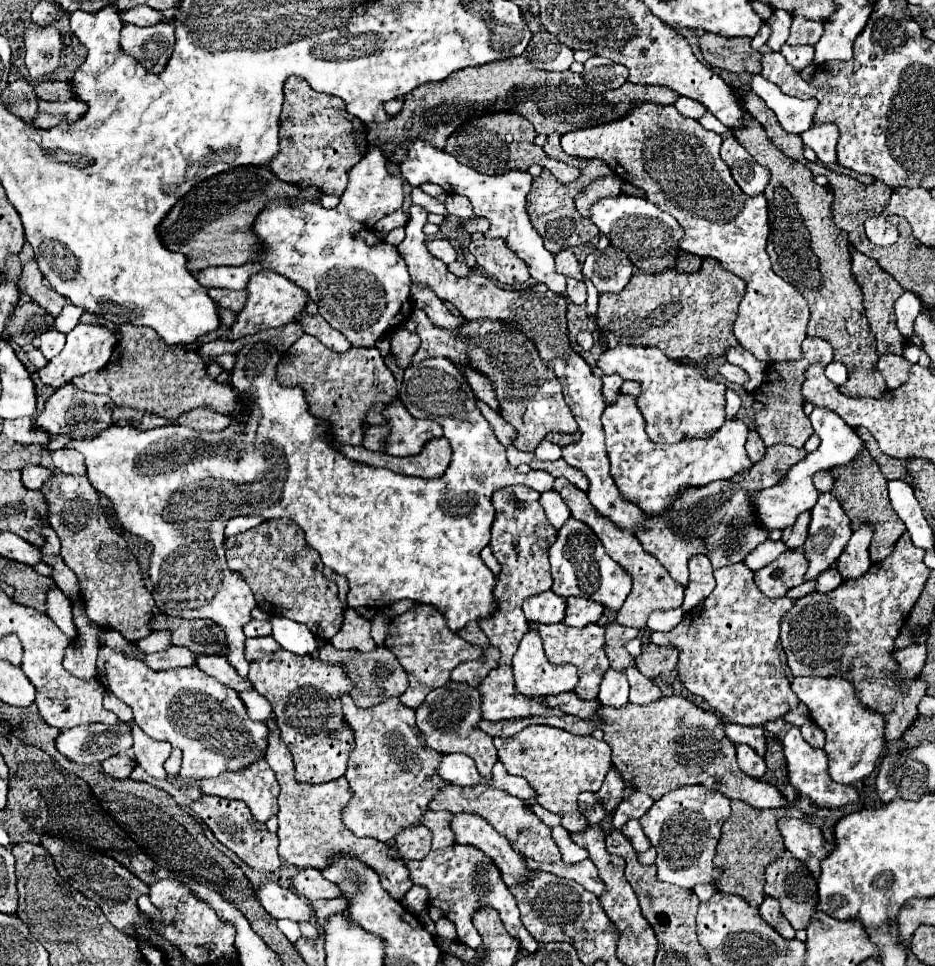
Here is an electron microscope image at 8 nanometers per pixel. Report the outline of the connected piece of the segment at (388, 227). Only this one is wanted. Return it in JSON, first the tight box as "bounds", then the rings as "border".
{"bounds":[374,209,406,235],"border":[[[400,209],[398,213],[392,213],[392,215],[386,215],[384,219],[380,219],[380,221],[374,225],[374,229],[376,229],[376,233],[386,235],[386,233],[392,231],[394,227],[404,227],[404,225],[406,225],[406,213]]]}

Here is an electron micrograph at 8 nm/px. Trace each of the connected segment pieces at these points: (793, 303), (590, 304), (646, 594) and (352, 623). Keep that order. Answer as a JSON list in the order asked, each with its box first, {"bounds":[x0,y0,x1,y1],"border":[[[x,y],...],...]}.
[{"bounds":[560,103,810,363],"border":[[[642,103],[620,121],[566,133],[562,135],[560,143],[566,155],[606,161],[622,181],[628,181],[634,187],[642,189],[648,201],[658,205],[662,211],[670,213],[684,229],[684,237],[680,243],[684,253],[692,253],[702,259],[712,257],[724,269],[732,271],[746,283],[746,293],[734,323],[734,335],[744,349],[748,349],[758,361],[764,363],[788,361],[790,353],[798,353],[798,347],[806,339],[806,323],[810,317],[808,303],[790,283],[786,283],[772,271],[766,253],[770,233],[766,197],[758,195],[752,199],[746,193],[742,193],[742,189],[732,179],[728,165],[722,161],[718,153],[722,145],[722,137],[718,133],[706,131],[702,125],[698,125],[696,119],[682,117],[674,105],[660,107],[654,103]]]},{"bounds":[583,278,599,327],"border":[[[584,278],[583,279],[586,288],[587,288],[587,300],[585,303],[586,312],[588,314],[588,318],[590,319],[591,327],[596,327],[596,322],[593,320],[596,309],[598,307],[598,299],[599,293],[597,289],[594,287],[590,279]]]},{"bounds":[552,477,684,629],"border":[[[558,477],[558,479],[554,481],[554,487],[552,487],[552,489],[560,493],[560,497],[562,497],[564,503],[568,505],[572,517],[578,519],[578,521],[582,521],[582,523],[586,523],[586,525],[598,535],[598,539],[602,541],[606,553],[608,553],[616,563],[620,563],[620,567],[622,567],[626,573],[630,573],[630,577],[632,577],[632,581],[634,581],[634,583],[632,583],[632,593],[628,595],[624,607],[616,613],[614,623],[624,625],[624,627],[634,627],[634,629],[646,629],[646,619],[648,619],[648,615],[650,615],[652,611],[656,611],[656,609],[674,609],[674,607],[680,607],[680,605],[682,605],[682,601],[684,601],[684,587],[682,587],[680,583],[676,583],[676,581],[668,575],[668,571],[658,563],[658,559],[654,559],[652,555],[648,555],[648,553],[642,549],[640,541],[638,541],[634,535],[630,535],[628,531],[622,531],[622,529],[614,527],[614,523],[610,523],[610,521],[606,521],[602,515],[598,515],[598,511],[594,509],[594,505],[586,499],[586,493],[580,491],[578,487],[574,487],[568,479]]]},{"bounds":[330,609,376,651],"border":[[[346,609],[344,613],[344,625],[338,631],[338,635],[330,641],[336,649],[358,649],[358,651],[374,651],[376,643],[370,635],[370,621],[356,615],[354,609]]]}]

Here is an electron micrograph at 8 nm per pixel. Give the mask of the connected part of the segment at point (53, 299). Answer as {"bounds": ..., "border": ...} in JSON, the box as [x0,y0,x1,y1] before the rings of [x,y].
{"bounds":[18,259,66,319],"border":[[[30,259],[20,275],[18,287],[24,291],[24,295],[28,295],[34,303],[38,303],[42,309],[46,309],[54,319],[60,315],[62,307],[66,305],[66,299],[62,299],[62,295],[54,293],[50,289],[50,285],[46,285],[46,279],[42,277],[38,265],[34,259]]]}

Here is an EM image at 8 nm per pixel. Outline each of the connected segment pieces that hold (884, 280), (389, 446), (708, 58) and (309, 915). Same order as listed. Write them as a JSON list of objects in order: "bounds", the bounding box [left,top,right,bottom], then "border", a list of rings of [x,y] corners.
[{"bounds":[850,247,906,355],"border":[[[850,247],[850,253],[852,253],[852,275],[854,275],[854,281],[860,285],[862,293],[864,293],[864,313],[866,313],[866,319],[870,323],[870,331],[876,335],[876,351],[878,351],[878,355],[884,355],[884,353],[902,355],[906,339],[902,339],[902,333],[896,327],[894,301],[904,293],[904,289],[896,283],[894,277],[890,277],[890,273],[886,273],[878,265],[876,259],[870,259],[870,257],[862,255],[854,247]]]},{"bounds":[384,399,442,457],"border":[[[398,399],[384,407],[384,417],[390,425],[384,453],[392,457],[418,455],[428,439],[442,437],[442,427],[438,423],[428,419],[414,419]]]},{"bounds":[698,33,762,73],"border":[[[704,33],[698,39],[698,47],[708,65],[726,69],[732,73],[760,73],[762,55],[750,47],[750,37],[722,37]]]},{"bounds":[252,881,314,921],"border":[[[266,881],[252,885],[254,897],[262,903],[266,913],[274,919],[292,919],[292,921],[314,921],[314,913],[304,897],[298,897],[290,889],[280,887],[278,883]]]}]

